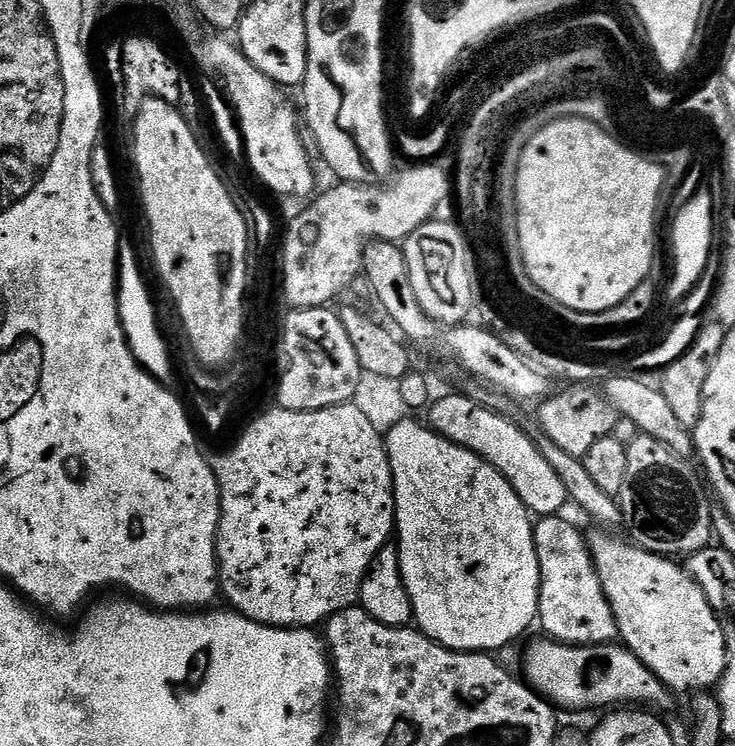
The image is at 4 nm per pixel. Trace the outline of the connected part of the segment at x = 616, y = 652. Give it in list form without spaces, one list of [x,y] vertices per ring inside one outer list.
[[[551,638],[543,639],[529,646],[523,675],[527,683],[557,709],[602,708],[606,704],[618,706],[620,702],[638,700],[644,703],[641,705],[656,709],[666,707],[674,699],[666,685],[623,643],[562,644]]]

